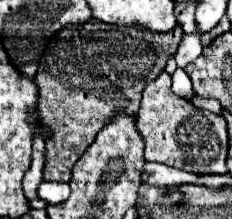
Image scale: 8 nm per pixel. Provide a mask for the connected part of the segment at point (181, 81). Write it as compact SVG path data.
M178 68L178 70L172 74L172 90L174 90L178 96L186 98L186 100L192 100L192 96L194 96L194 92L192 92L192 82L190 82L190 78L186 76L186 72L184 72L182 68Z

